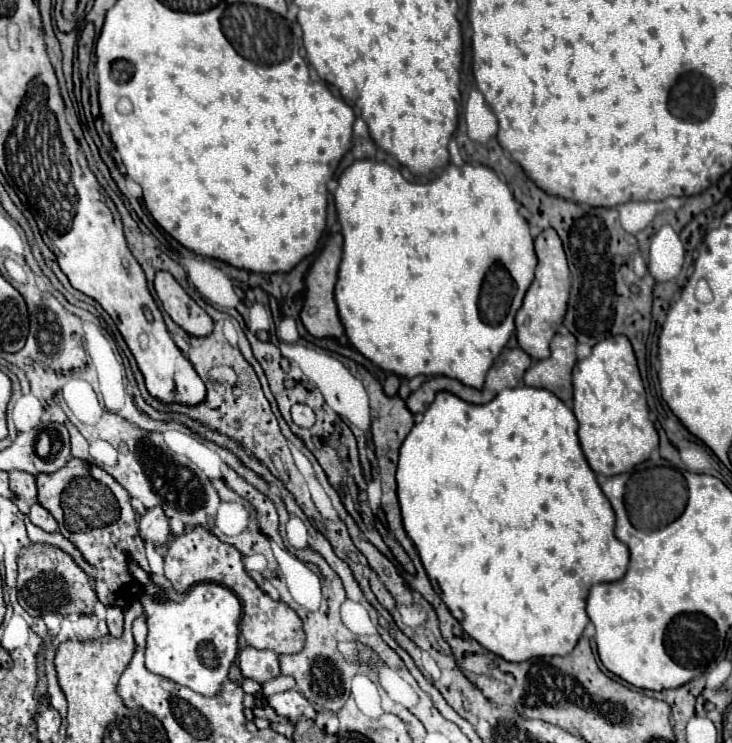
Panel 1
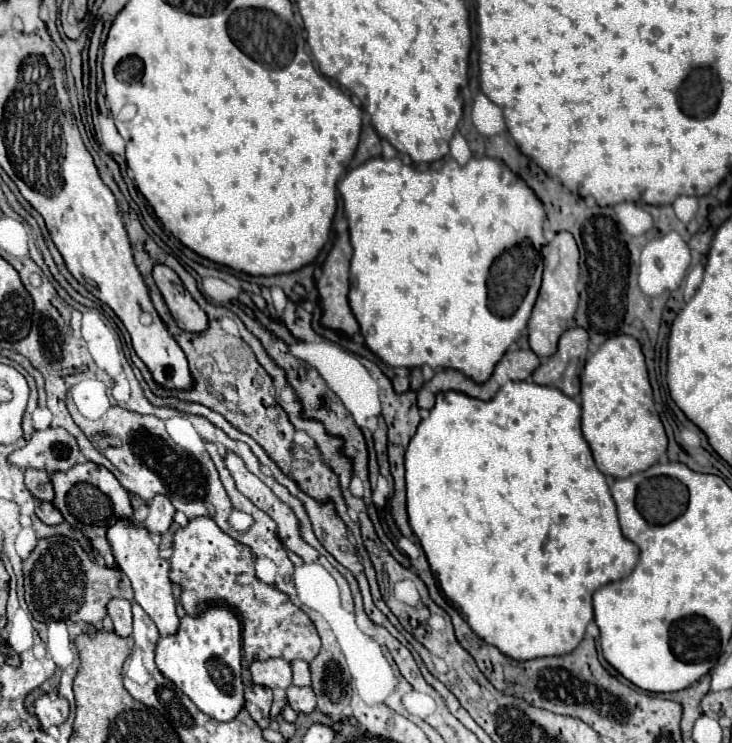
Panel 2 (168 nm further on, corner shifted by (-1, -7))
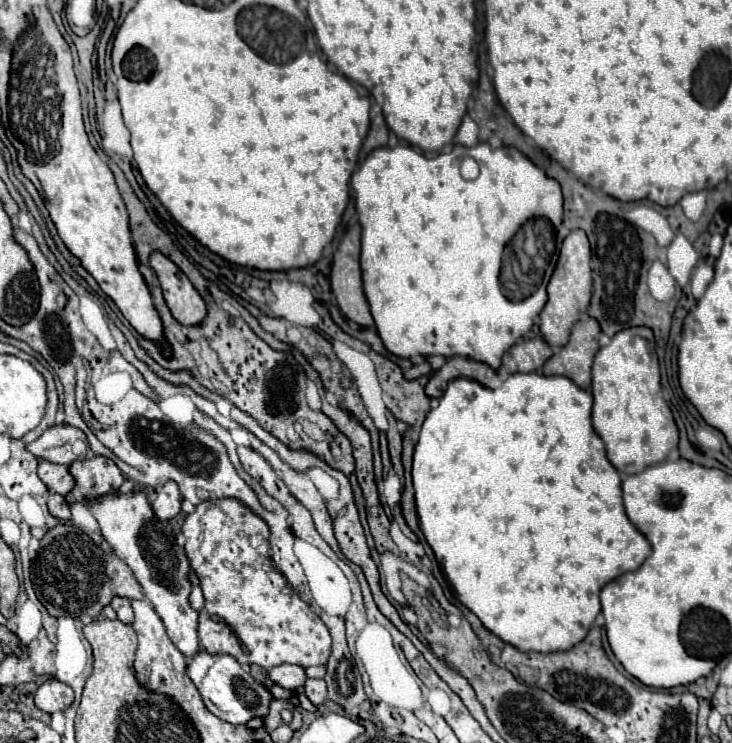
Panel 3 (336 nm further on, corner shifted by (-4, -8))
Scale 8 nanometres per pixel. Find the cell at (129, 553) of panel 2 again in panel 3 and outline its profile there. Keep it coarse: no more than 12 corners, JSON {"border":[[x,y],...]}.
{"border":[[144,492],[86,508],[174,646],[198,654],[190,562]]}

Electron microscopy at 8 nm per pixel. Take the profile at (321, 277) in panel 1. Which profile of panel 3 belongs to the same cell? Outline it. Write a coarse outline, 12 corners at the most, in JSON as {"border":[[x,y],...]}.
{"border":[[358,236],[334,254],[330,284],[344,316],[374,326],[364,296]]}

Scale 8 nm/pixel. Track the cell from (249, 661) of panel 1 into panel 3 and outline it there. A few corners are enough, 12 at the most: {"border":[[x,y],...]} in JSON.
{"border":[[296,664],[270,670],[270,682],[296,690],[304,686],[306,672]]}

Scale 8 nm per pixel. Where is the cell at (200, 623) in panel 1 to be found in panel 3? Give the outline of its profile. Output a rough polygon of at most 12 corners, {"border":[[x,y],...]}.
{"border":[[198,652],[188,676],[230,724],[266,718],[270,690],[232,656]]}

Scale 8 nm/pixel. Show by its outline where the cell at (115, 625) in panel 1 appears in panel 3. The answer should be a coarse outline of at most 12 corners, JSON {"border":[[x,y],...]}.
{"border":[[114,596],[110,606],[124,624],[134,622],[128,598]]}

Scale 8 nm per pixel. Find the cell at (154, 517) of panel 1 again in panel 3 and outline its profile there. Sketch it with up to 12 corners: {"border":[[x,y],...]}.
{"border":[[178,484],[158,488],[152,508],[160,520],[180,512]]}

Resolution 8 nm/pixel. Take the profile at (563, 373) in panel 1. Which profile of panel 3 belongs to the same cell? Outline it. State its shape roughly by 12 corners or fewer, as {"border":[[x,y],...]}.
{"border":[[584,318],[566,346],[544,364],[590,388],[600,326]]}

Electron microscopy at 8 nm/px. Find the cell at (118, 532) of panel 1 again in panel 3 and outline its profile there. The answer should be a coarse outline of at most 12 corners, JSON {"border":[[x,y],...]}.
{"border":[[104,456],[70,464],[76,488],[68,502],[116,492],[124,482]]}

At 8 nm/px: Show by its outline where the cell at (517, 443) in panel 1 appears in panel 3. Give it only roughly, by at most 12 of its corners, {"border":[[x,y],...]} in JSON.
{"border":[[456,378],[412,480],[458,600],[568,650],[652,552],[592,392]]}

